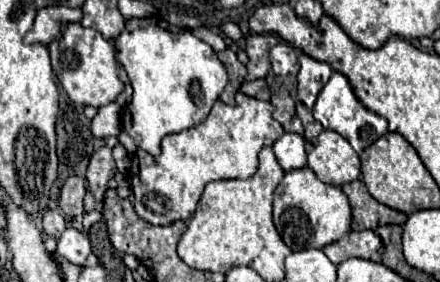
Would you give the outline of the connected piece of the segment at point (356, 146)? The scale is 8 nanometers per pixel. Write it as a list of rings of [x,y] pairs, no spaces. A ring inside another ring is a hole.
[[[333,72],[329,82],[323,86],[323,90],[319,92],[317,96],[317,102],[313,106],[313,116],[315,120],[319,120],[323,124],[323,128],[327,130],[333,130],[333,132],[339,132],[351,146],[355,152],[361,152],[365,150],[367,146],[371,146],[381,134],[387,132],[387,120],[369,112],[355,96],[349,80],[339,74],[339,72]]]

